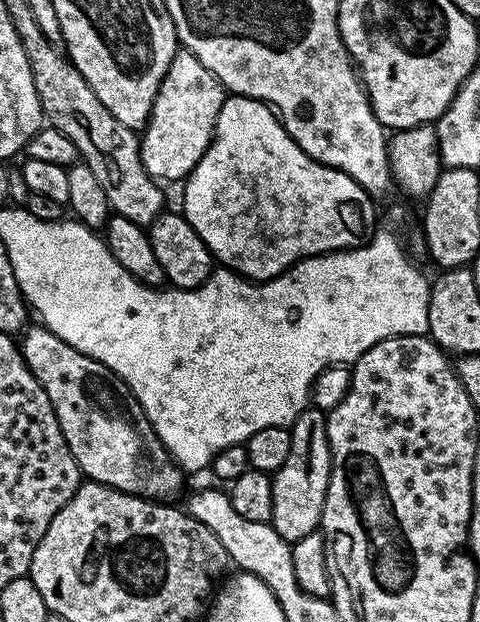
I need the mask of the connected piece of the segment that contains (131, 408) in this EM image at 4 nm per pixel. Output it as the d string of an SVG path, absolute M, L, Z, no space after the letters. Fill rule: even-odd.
M43 324L29 325L23 331L18 345L30 372L34 372L46 396L50 396L54 416L58 416L58 428L62 428L62 436L66 436L66 444L85 479L100 482L103 486L112 486L127 494L139 494L141 498L149 500L168 500L171 494L179 492L186 478L185 471L168 455L167 448L162 440L158 440L154 428L149 424L146 412L127 384L113 370L78 352Z

